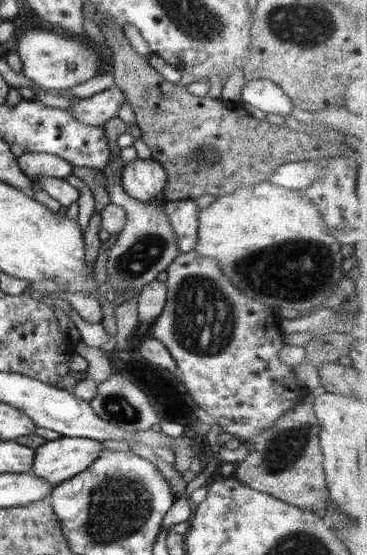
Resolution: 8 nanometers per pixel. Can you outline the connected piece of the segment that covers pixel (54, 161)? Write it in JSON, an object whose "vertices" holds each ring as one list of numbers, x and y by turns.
{"vertices":[[26,152,18,158,19,168,27,177,33,179,41,176,57,177,61,180,73,175,73,166,69,161,61,160,53,154]]}

